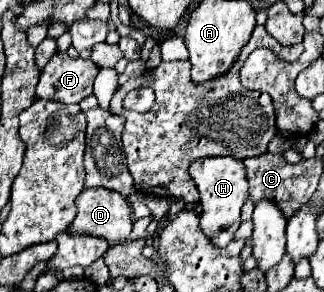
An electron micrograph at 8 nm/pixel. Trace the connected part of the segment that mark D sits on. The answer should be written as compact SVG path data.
M85 188L77 196L75 204L77 204L77 216L67 226L65 232L81 232L87 236L99 236L99 238L105 238L109 244L127 240L135 218L133 218L133 210L131 210L129 202L119 192L113 192L107 188Z

